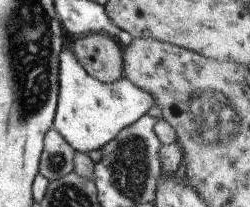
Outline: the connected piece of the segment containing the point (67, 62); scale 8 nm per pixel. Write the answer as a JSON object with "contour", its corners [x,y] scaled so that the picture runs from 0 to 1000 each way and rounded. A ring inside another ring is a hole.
{"contour":[[[248,222],[232,300],[228,507],[204,618],[296,729],[344,739],[404,720],[476,628],[556,575],[604,512],[612,473],[600,449],[576,444],[500,377],[444,401],[368,377],[336,348],[292,242]]]}

